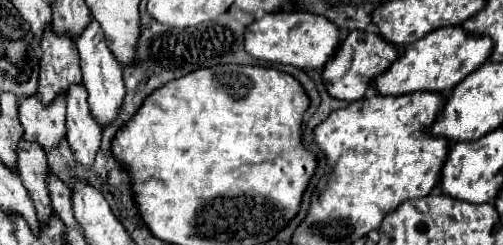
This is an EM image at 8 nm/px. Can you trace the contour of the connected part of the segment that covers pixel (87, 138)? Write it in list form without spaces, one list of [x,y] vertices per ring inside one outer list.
[[[71,85],[67,91],[67,141],[75,161],[93,167],[101,145],[101,127],[91,117],[83,85]]]

